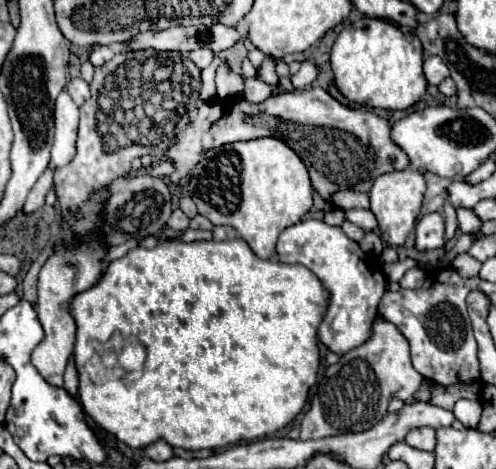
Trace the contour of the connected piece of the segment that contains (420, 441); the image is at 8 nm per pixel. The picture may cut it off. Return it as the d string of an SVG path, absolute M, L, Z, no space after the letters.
M412 429L406 437L404 437L404 443L414 447L414 449L422 449L422 451L432 451L434 445L436 445L436 435L434 435L434 429Z

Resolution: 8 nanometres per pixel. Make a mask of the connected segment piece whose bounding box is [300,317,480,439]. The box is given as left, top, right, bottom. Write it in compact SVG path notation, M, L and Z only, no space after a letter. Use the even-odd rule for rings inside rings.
M378 317L372 325L370 341L344 353L336 365L330 365L326 369L326 377L318 387L318 395L312 397L310 411L302 419L300 437L322 439L330 435L366 431L384 419L392 397L402 399L407 405L415 402L414 395L420 385L429 387L430 403L440 405L442 409L452 409L458 399L478 399L478 393L480 393L478 385L454 385L452 389L444 389L420 375L410 363L408 341L400 337L400 331L396 329L396 325Z

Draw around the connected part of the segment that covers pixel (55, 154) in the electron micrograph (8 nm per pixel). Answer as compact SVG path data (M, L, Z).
M62 91L56 99L54 123L56 123L56 135L54 135L52 155L50 155L50 163L48 163L50 169L68 165L76 153L78 105L72 101L72 97L66 91Z

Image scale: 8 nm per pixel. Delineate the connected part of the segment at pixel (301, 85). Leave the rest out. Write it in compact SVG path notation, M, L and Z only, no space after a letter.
M304 61L302 67L300 67L300 71L292 77L294 89L306 89L306 87L316 79L316 75L318 75L318 73L316 73L316 65Z

